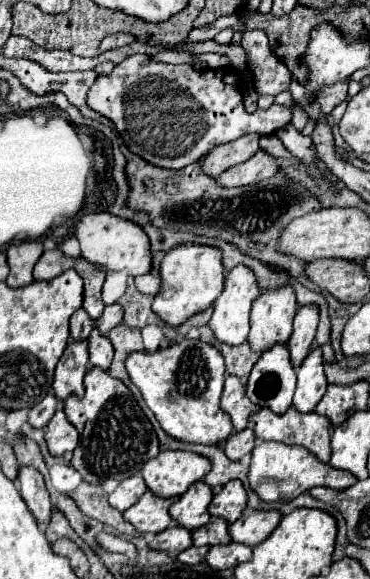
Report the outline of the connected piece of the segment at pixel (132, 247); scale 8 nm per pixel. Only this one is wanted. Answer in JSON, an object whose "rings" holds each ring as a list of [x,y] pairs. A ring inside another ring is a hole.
{"rings":[[[109,212],[87,214],[73,226],[73,236],[79,240],[81,258],[105,270],[125,270],[129,276],[141,276],[151,270],[149,238],[135,222],[117,218]]]}

